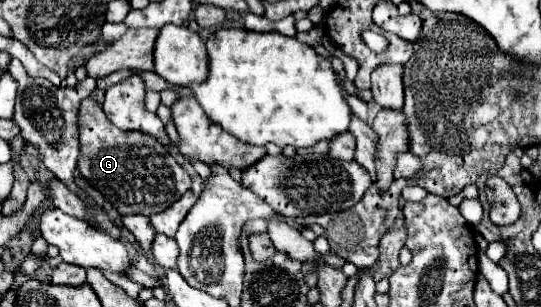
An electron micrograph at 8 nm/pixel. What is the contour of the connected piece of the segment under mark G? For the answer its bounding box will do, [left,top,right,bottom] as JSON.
[78,88,190,214]

